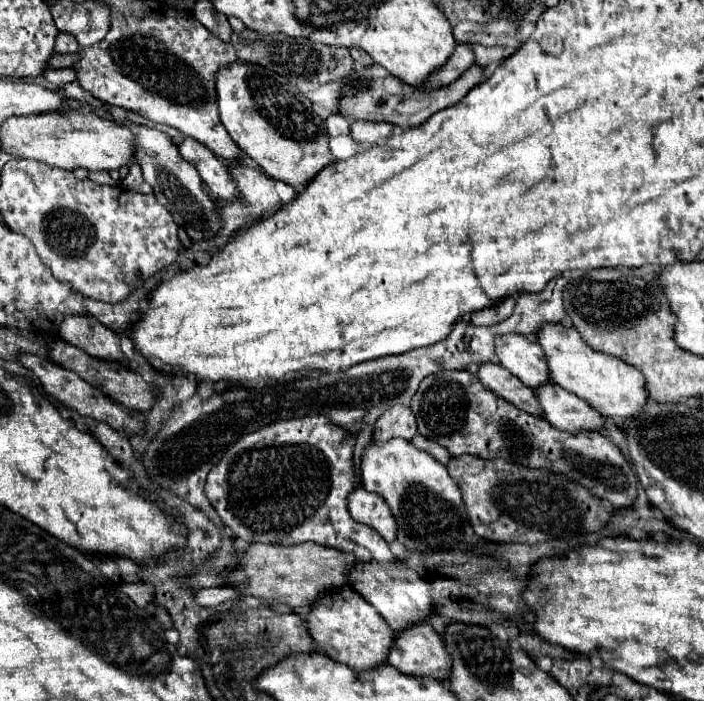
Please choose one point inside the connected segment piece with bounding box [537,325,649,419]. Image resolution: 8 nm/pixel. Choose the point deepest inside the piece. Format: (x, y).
(618, 389)

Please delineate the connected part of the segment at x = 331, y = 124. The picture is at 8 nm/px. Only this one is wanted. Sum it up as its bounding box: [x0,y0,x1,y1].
[325,113,351,137]

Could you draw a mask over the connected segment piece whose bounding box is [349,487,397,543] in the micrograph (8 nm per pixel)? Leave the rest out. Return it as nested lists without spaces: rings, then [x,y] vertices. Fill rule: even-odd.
[[[357,487],[349,495],[349,511],[355,521],[373,527],[387,543],[395,541],[397,523],[393,519],[389,505],[383,501],[381,495],[375,495],[365,491],[363,487]]]

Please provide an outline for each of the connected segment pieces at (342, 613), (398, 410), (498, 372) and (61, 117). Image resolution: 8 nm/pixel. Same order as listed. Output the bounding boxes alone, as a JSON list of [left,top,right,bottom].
[[303,586,395,671],[375,405,417,445],[477,363,543,417],[1,109,135,171]]

